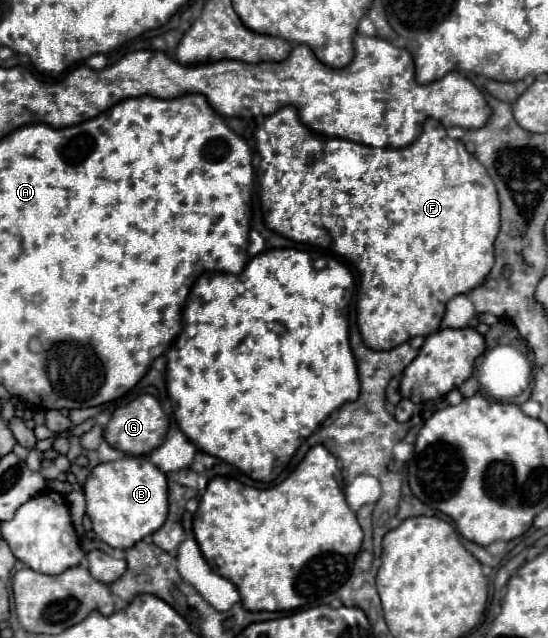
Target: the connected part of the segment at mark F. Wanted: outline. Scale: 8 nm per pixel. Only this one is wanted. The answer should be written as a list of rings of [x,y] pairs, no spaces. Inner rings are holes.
[[[287,106],[265,118],[265,122],[257,127],[255,142],[257,142],[257,152],[261,158],[261,164],[255,173],[257,173],[256,180],[261,184],[261,208],[263,208],[263,218],[265,218],[267,228],[271,228],[273,232],[293,242],[305,242],[305,244],[327,248],[335,252],[337,256],[345,258],[351,266],[355,266],[355,270],[359,272],[357,324],[359,324],[359,332],[363,336],[365,346],[369,346],[371,350],[391,350],[403,342],[409,342],[415,336],[427,336],[435,328],[439,330],[441,320],[445,316],[447,302],[459,294],[467,294],[473,288],[481,286],[489,270],[493,268],[493,262],[495,262],[493,244],[499,234],[499,200],[497,200],[495,184],[487,176],[487,170],[483,168],[483,164],[479,164],[479,160],[465,150],[461,140],[449,138],[445,128],[437,124],[437,120],[427,118],[423,124],[421,136],[405,148],[389,148],[389,146],[373,148],[373,146],[357,144],[343,138],[317,138],[307,126],[299,122],[295,108]],[[309,156],[315,156],[313,164],[309,164]]]

